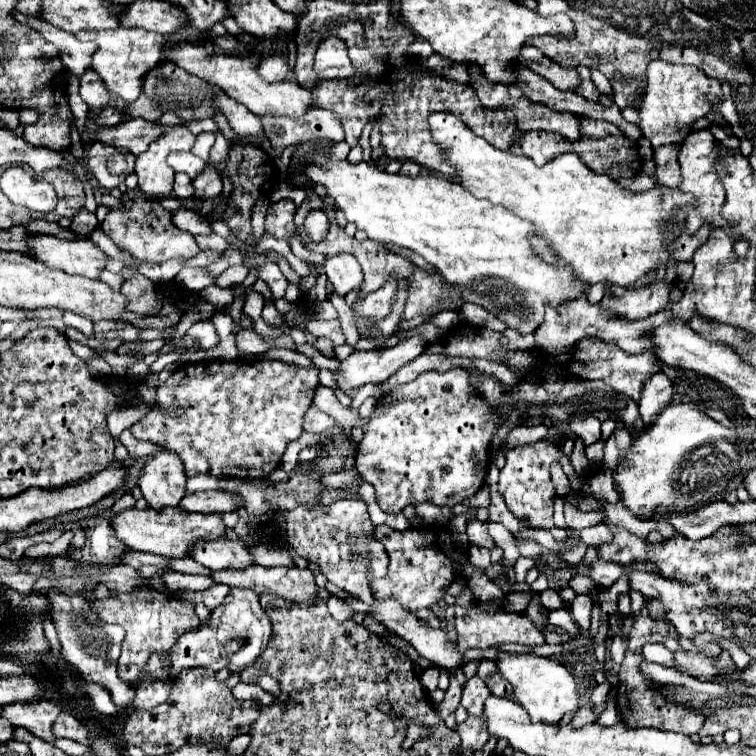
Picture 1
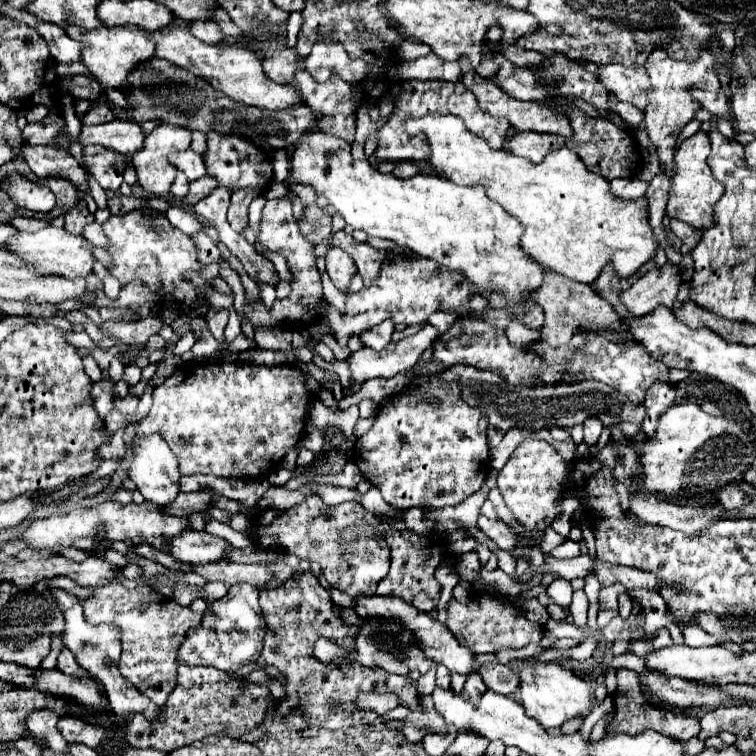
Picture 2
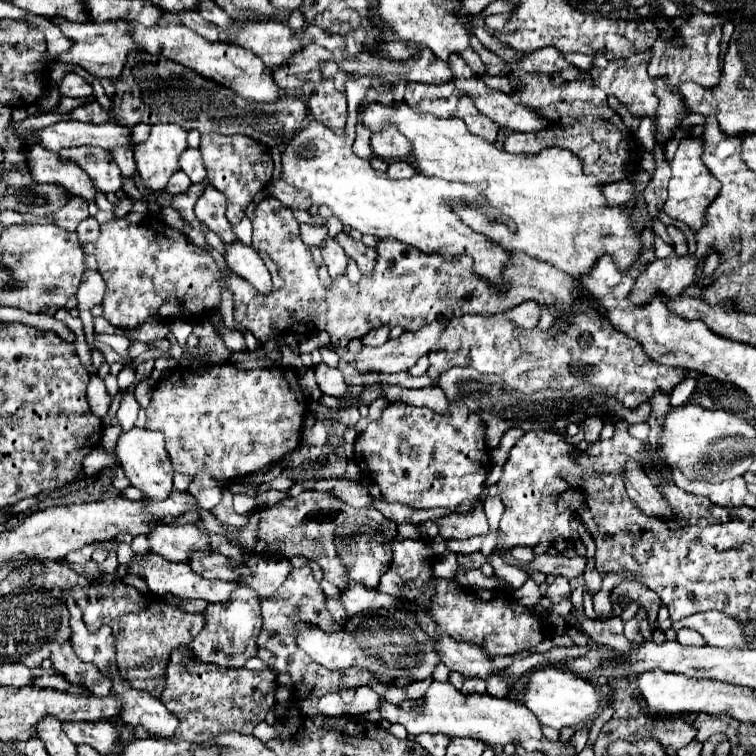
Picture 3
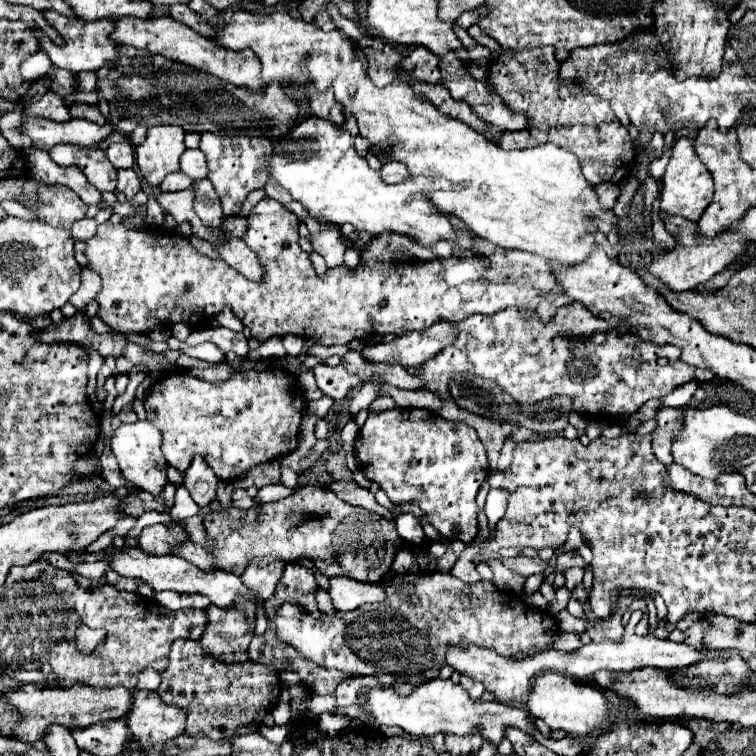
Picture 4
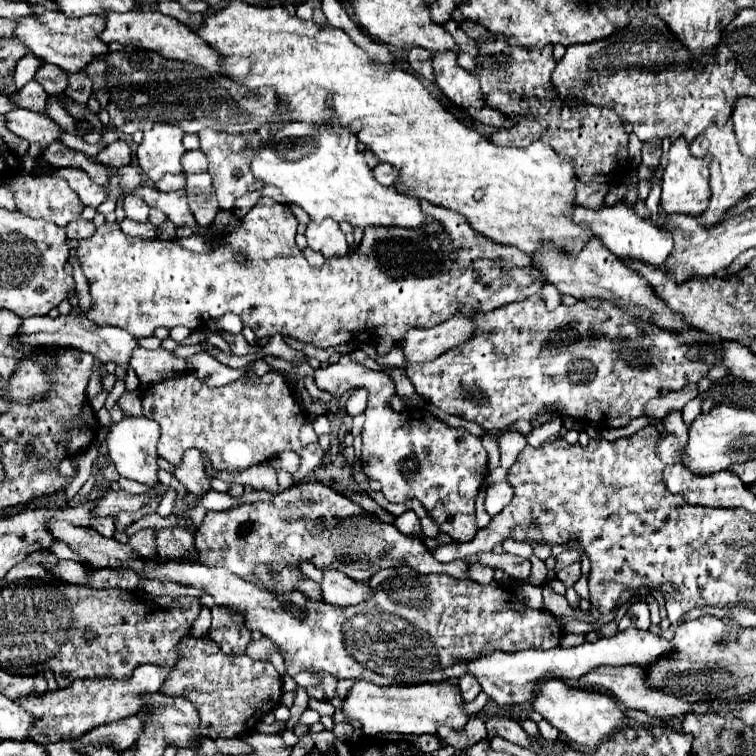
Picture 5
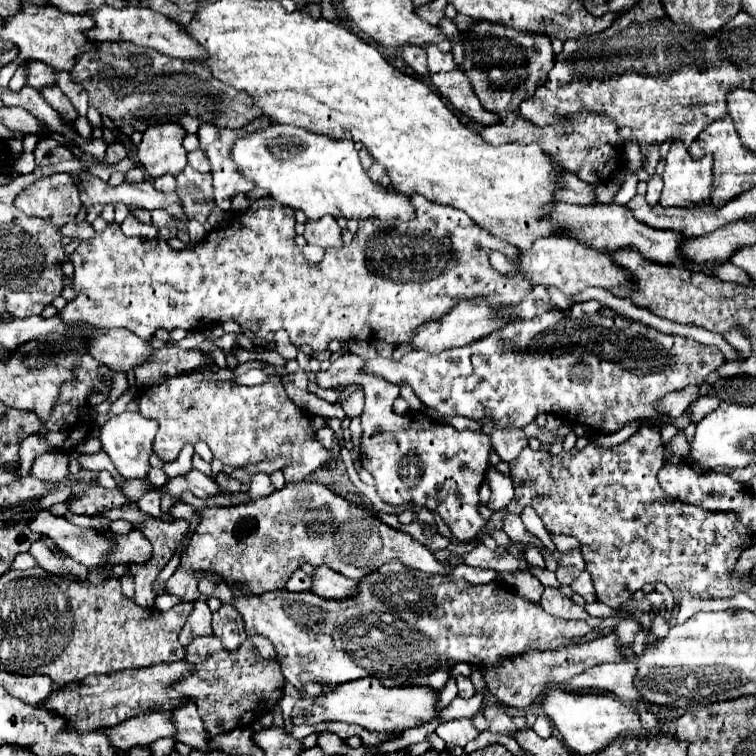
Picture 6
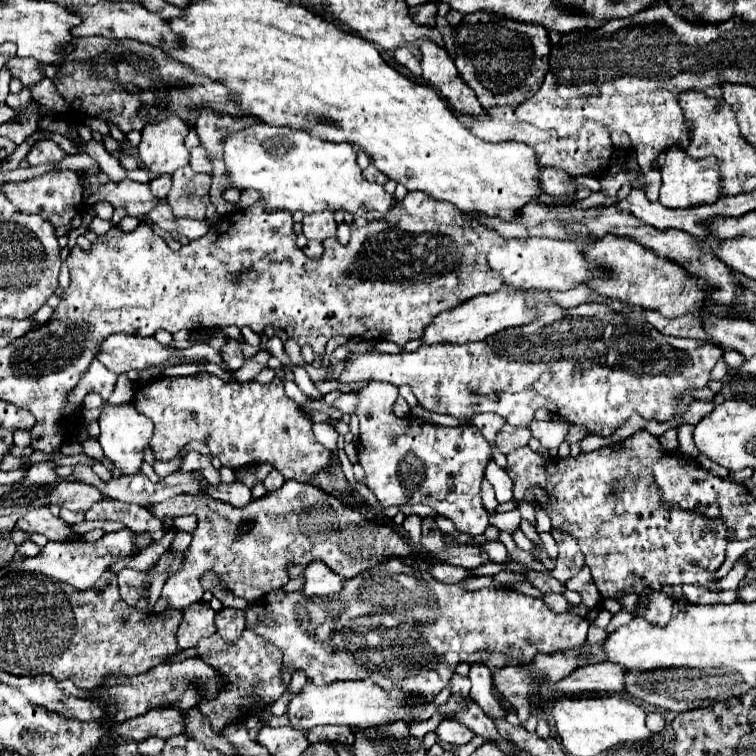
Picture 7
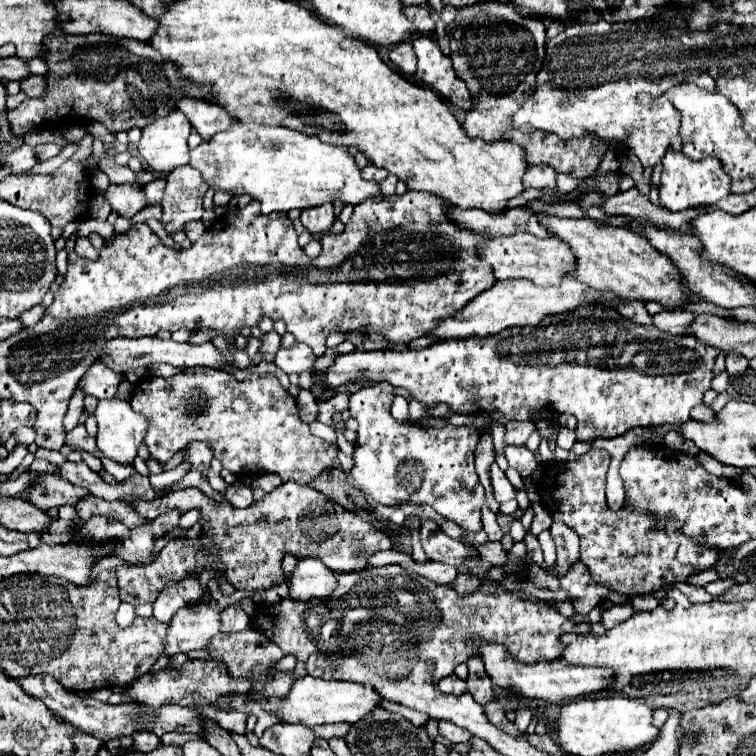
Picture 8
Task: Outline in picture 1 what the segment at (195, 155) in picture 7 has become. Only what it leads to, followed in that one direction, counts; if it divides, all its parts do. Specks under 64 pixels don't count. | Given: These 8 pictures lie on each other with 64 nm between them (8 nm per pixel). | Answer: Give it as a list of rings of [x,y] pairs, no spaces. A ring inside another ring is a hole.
[[[176,152],[176,154],[170,154],[168,156],[168,164],[172,166],[174,172],[184,172],[188,174],[190,178],[196,178],[202,170],[204,170],[204,162],[194,156],[192,152]]]

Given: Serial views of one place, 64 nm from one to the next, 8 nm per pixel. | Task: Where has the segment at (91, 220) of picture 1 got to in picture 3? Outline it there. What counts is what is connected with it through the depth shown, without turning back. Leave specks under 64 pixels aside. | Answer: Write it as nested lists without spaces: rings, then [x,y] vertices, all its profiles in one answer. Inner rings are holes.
[[[70,196],[68,204],[54,212],[54,218],[56,218],[56,226],[74,232],[78,224],[88,218],[88,202],[84,202],[78,196]]]

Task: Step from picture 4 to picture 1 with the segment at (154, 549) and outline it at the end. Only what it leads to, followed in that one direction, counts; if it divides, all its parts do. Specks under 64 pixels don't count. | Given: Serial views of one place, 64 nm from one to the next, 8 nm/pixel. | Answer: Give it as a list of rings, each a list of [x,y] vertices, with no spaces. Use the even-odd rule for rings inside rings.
[[[212,540],[192,548],[192,558],[212,570],[244,570],[254,564],[250,548],[242,540]]]

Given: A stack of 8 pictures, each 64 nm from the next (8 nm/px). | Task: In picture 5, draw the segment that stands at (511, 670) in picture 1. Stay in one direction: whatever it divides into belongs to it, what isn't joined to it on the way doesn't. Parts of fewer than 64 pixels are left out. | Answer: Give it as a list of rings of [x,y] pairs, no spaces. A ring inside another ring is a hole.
[[[548,678],[546,682],[540,684],[540,690],[532,702],[532,708],[534,712],[542,714],[546,722],[558,728],[570,744],[578,744],[586,748],[596,748],[602,740],[606,740],[616,730],[628,724],[628,716],[616,706],[612,696],[604,692],[572,688],[558,678]]]

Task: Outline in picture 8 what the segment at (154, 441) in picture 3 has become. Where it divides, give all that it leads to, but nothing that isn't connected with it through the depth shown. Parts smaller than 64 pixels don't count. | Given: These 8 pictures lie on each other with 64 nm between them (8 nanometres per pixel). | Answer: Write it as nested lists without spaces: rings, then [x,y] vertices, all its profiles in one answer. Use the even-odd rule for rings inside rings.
[[[100,400],[96,412],[94,412],[96,420],[98,420],[98,448],[112,458],[118,464],[132,464],[134,458],[138,456],[138,446],[144,442],[144,434],[148,430],[148,420],[142,414],[136,414],[130,406],[130,402],[126,400]]]

